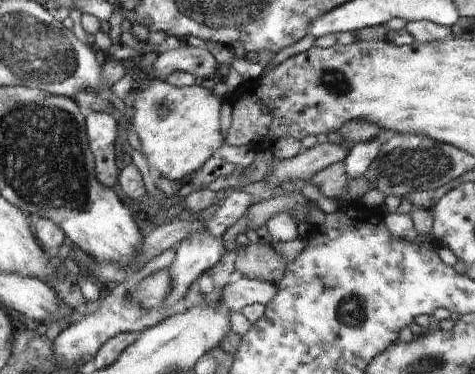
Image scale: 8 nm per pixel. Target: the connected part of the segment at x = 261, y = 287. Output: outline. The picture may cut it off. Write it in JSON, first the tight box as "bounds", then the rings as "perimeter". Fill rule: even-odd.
{"bounds":[218,278,277,312],"perimeter":[[[243,278],[231,285],[222,287],[218,292],[220,301],[232,312],[240,312],[246,305],[260,303],[265,307],[276,295],[277,287],[270,282],[262,280]]]}

